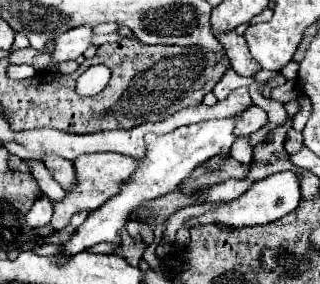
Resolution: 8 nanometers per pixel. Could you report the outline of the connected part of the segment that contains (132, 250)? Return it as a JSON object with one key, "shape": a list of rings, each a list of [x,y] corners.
{"shape":[[[122,228],[119,231],[119,235],[121,237],[121,245],[120,250],[116,252],[118,256],[122,254],[130,264],[138,264],[140,262],[140,258],[142,258],[142,254],[144,254],[144,248],[146,248],[146,244],[142,242],[142,240],[128,240],[128,238],[124,238],[124,236],[128,236],[128,232],[126,232],[126,228]]]}

